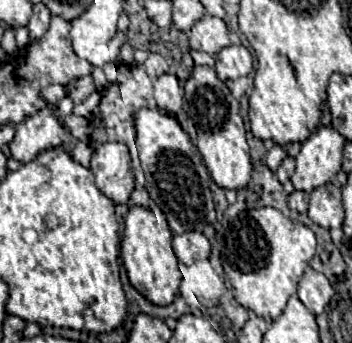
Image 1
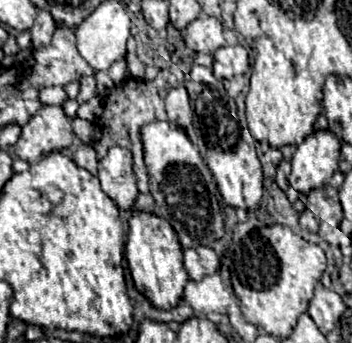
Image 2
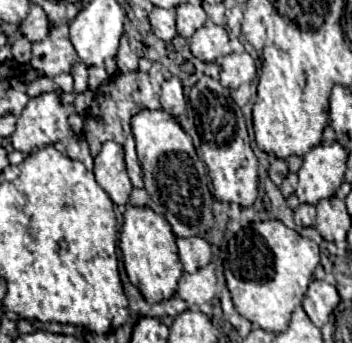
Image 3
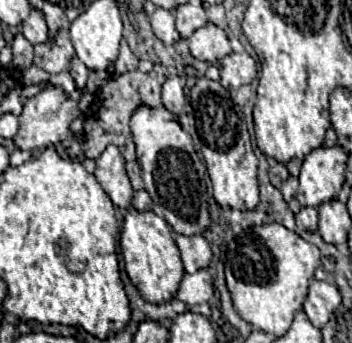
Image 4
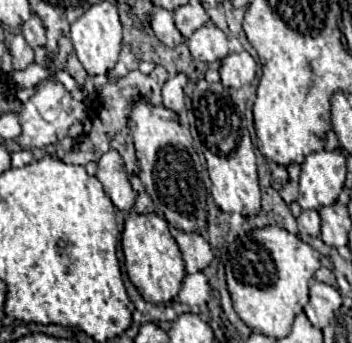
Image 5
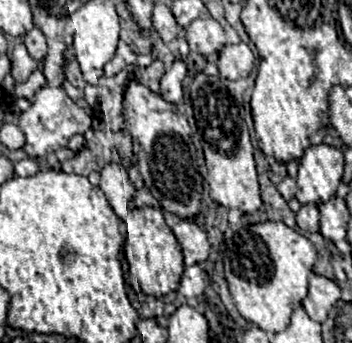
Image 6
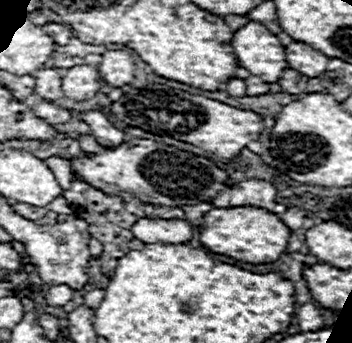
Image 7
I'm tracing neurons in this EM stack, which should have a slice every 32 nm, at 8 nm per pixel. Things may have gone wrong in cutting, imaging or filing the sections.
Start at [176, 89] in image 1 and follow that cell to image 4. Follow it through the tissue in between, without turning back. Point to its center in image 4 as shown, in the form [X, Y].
[173, 96]

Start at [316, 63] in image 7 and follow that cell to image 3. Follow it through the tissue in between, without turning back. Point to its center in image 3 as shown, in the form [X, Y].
[333, 222]

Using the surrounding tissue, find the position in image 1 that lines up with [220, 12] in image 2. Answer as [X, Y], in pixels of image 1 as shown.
[224, 13]

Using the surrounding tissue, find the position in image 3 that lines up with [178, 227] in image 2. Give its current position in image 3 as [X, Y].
[171, 219]

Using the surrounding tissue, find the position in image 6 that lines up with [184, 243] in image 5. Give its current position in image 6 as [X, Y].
[182, 234]

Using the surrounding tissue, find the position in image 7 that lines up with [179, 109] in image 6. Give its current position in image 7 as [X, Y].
[132, 141]

